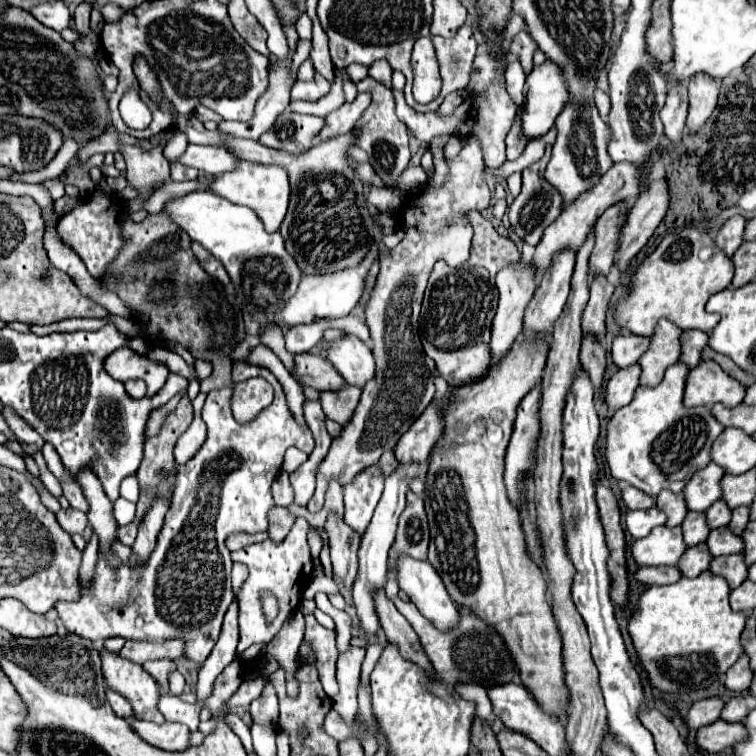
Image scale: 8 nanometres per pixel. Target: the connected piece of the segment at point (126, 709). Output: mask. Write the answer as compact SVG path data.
M106 690L106 698L108 698L108 702L110 702L110 706L112 706L112 710L114 710L116 716L126 718L126 720L134 716L134 710L132 710L130 702L122 694L118 694L114 690Z

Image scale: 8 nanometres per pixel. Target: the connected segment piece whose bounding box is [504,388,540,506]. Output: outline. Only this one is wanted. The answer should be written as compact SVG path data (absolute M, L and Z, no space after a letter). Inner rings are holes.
M540 388L530 390L520 402L512 440L506 452L504 482L508 488L508 496L516 506L520 502L520 478L532 466L532 452L536 448L536 438L540 432L538 402L540 402Z

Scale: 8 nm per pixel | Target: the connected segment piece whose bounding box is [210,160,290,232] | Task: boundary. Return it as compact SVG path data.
M240 160L234 170L224 172L214 178L214 182L210 184L210 192L218 194L234 204L242 204L242 206L252 208L256 212L256 216L262 220L266 232L278 232L278 228L284 220L284 214L288 210L290 184L288 184L286 170L280 166L260 166L254 162Z

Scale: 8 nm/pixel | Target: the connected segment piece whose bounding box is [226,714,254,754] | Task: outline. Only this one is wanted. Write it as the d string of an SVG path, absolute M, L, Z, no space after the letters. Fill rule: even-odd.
M226 714L226 722L228 722L228 726L240 736L240 740L242 740L242 744L244 744L244 748L246 748L246 752L248 754L252 754L254 752L254 746L252 746L252 736L250 736L250 728L236 716L236 714Z

